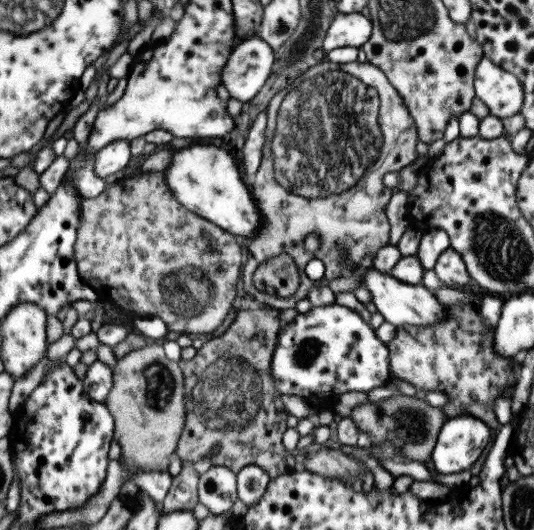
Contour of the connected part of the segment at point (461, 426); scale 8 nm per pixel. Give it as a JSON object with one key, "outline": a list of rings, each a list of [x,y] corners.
{"outline":[[[472,414],[460,415],[447,419],[440,429],[434,450],[432,451],[431,461],[440,474],[454,474],[465,470],[475,471],[482,461],[482,452],[488,446],[494,436],[491,428],[479,418]]]}

